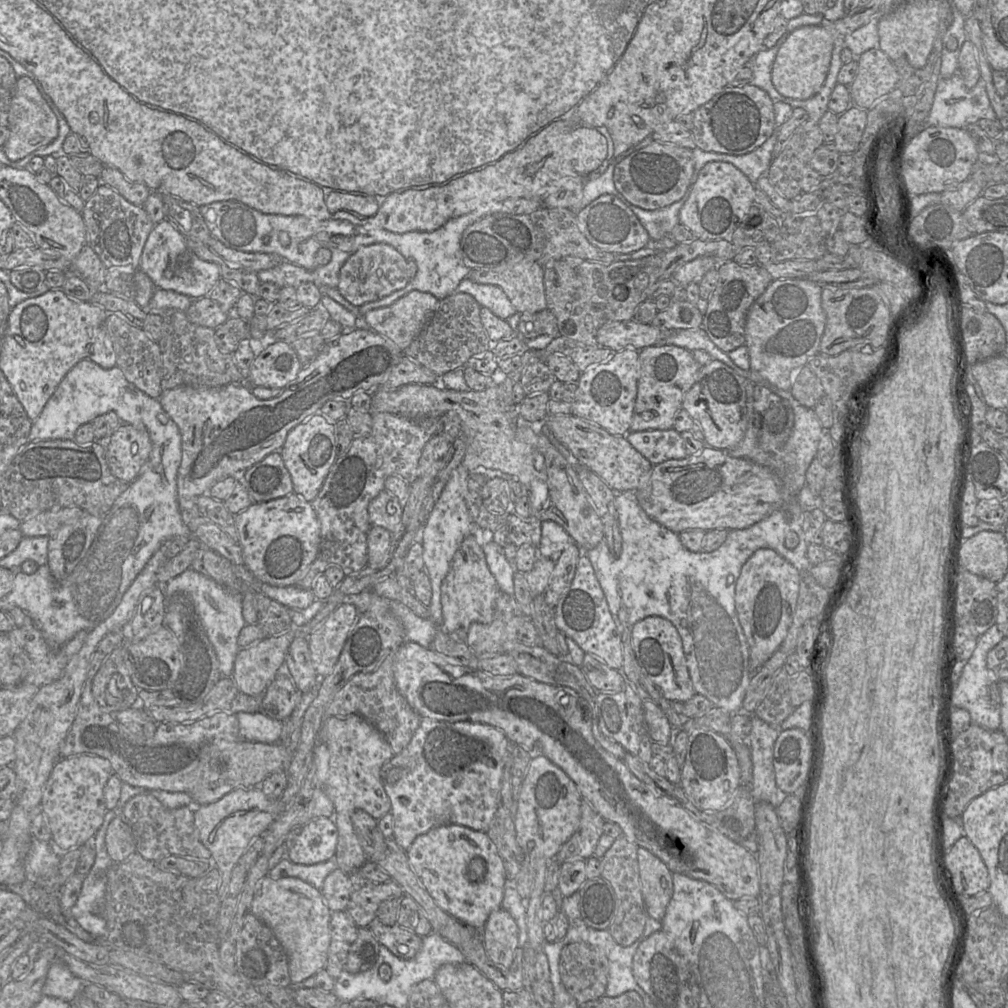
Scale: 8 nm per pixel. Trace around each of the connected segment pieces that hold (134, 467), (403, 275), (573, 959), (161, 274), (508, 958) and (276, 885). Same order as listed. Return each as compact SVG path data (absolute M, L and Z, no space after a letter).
M126 423L112 431L103 443L111 473L126 483L139 476L152 450L148 432Z
M375 243L360 247L345 261L339 272L337 289L348 302L359 308L404 288L410 281L407 259L393 246Z
M585 942L564 946L559 958L561 982L579 1006L605 996L608 961Z
M164 219L157 223L144 245L139 270L144 272L162 290L172 290L192 299L208 296L221 278L220 267L216 263L201 260L190 249L187 238L176 227Z
M502 907L490 913L481 939L487 957L497 967L508 968L512 964L518 948L518 927L510 913Z
M264 877L254 894L250 913L264 922L273 932L288 958L291 986L295 989L305 979L324 969L331 941L329 923L332 911L321 892L294 877L273 879Z

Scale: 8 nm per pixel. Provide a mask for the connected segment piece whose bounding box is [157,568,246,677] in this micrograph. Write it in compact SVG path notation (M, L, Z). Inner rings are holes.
M192 568L157 586L163 591L166 598L176 593L185 593L191 598L208 639L215 650L222 677L231 677L236 655L241 649L237 641L238 636L241 629L246 626L242 615L243 595L228 591L213 579L196 572Z

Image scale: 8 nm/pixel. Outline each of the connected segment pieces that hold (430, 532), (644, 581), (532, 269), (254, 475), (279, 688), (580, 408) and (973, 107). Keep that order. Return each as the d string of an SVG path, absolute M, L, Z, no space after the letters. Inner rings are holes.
M459 465L453 470L438 501L424 524L422 539L424 570L429 576L432 588L431 603L428 607L430 614L429 618L439 628L442 627L443 622L440 586L447 576L453 557L465 537L475 532L480 533L475 527L465 502L466 480L468 474L469 472L464 469L462 465Z
M786 490L786 501L779 509L749 528L730 530L724 543L712 552L692 552L685 548L679 539L679 533L668 530L644 512L638 503L636 492L616 493L615 506L622 535L621 554L614 557L605 540L595 548L583 551L592 563L618 632L623 633L624 629L629 629L629 626L648 616L660 616L671 621L681 636L695 692L730 714L744 712L742 702L751 679L750 648L735 608L736 583L743 565L755 551L768 548L781 555L801 573L808 572L812 566L806 555L809 543L802 529L804 512L797 501L798 493ZM790 531L799 537L799 544L794 549L785 546L785 538ZM618 607L627 610L626 623L621 622Z
M521 260L506 268L472 269L468 277L479 284L500 287L518 313L547 308L543 267L533 260Z
M273 452L251 466L238 477L238 481L256 503L281 498L294 492L290 473L280 452Z
M276 675L262 694L261 712L272 719L285 721L291 716L301 700L302 693L296 688L292 677Z
M626 348L607 361L581 372L572 403L549 400L548 415L569 414L592 422L614 436L630 432L639 379L639 350Z
M958 73L947 79L942 79L940 76L925 125L966 129L980 119L997 120L986 92L985 81L980 78L973 88L967 88Z

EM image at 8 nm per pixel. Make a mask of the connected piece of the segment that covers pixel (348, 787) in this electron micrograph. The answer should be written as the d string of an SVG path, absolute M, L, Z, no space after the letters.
M358 714L326 717L318 733L318 743L324 743L329 752L329 767L323 789L334 805L333 820L338 830L335 862L339 869L351 874L366 862L351 814L360 809L379 820L390 813L391 802L383 787L381 768L395 754L385 737Z

